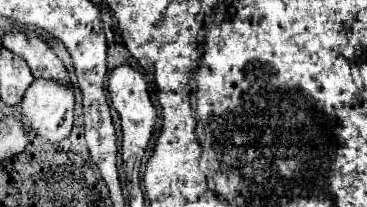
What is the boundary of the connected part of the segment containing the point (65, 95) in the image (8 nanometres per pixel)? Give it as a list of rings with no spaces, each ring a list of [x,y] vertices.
[[[37,78],[21,100],[21,114],[27,118],[31,130],[47,142],[61,142],[73,128],[73,90],[65,82],[53,78]]]

